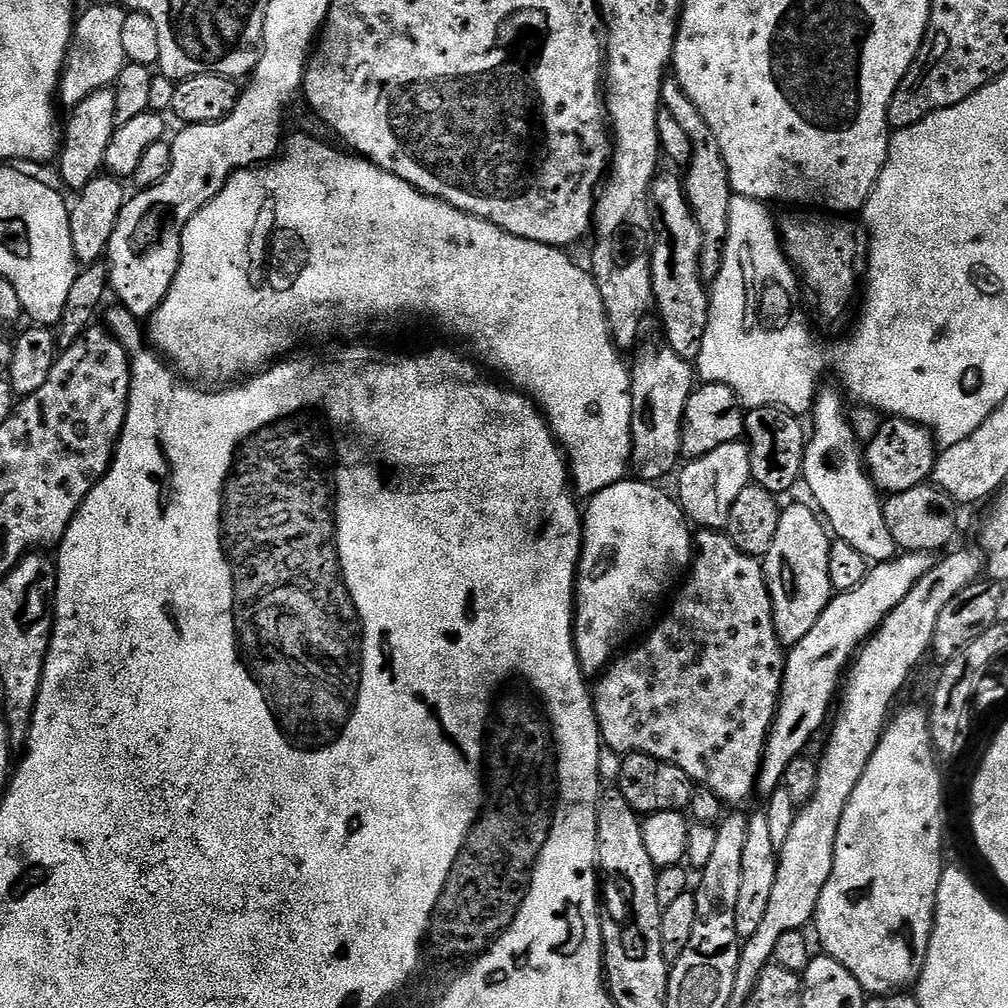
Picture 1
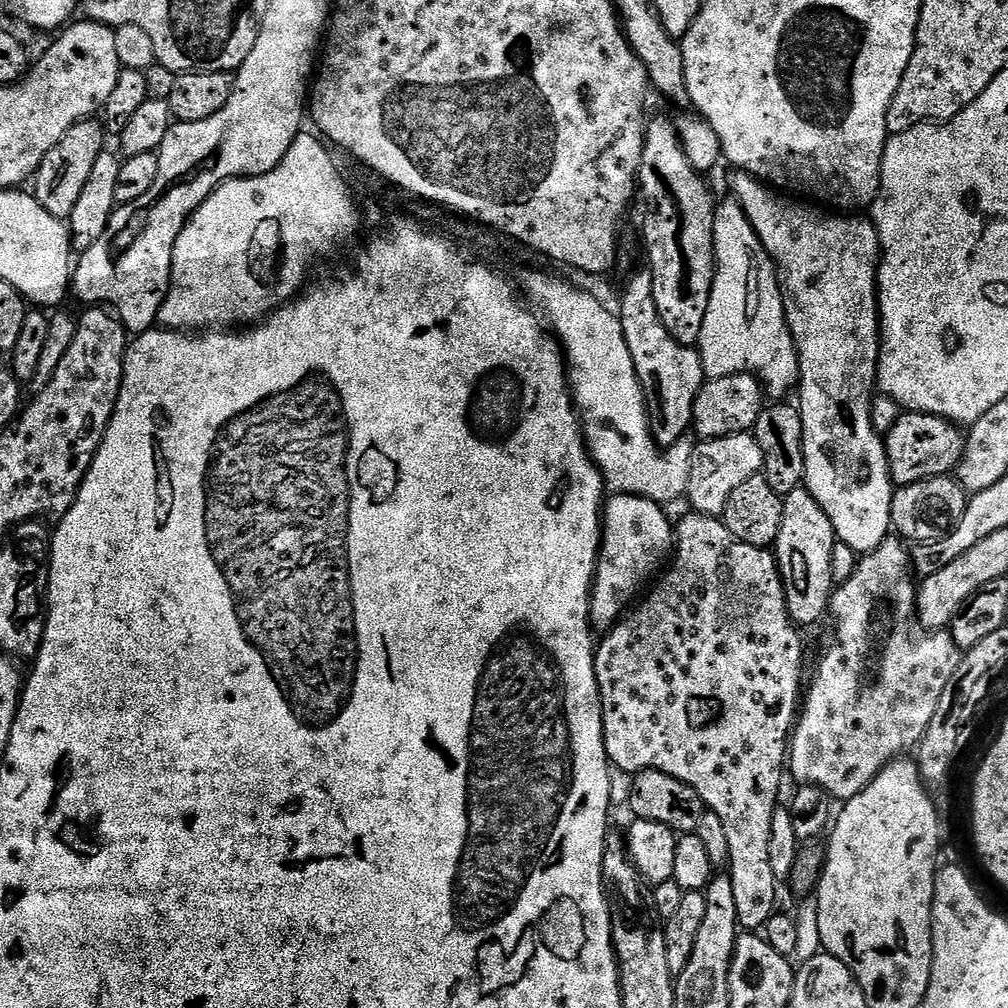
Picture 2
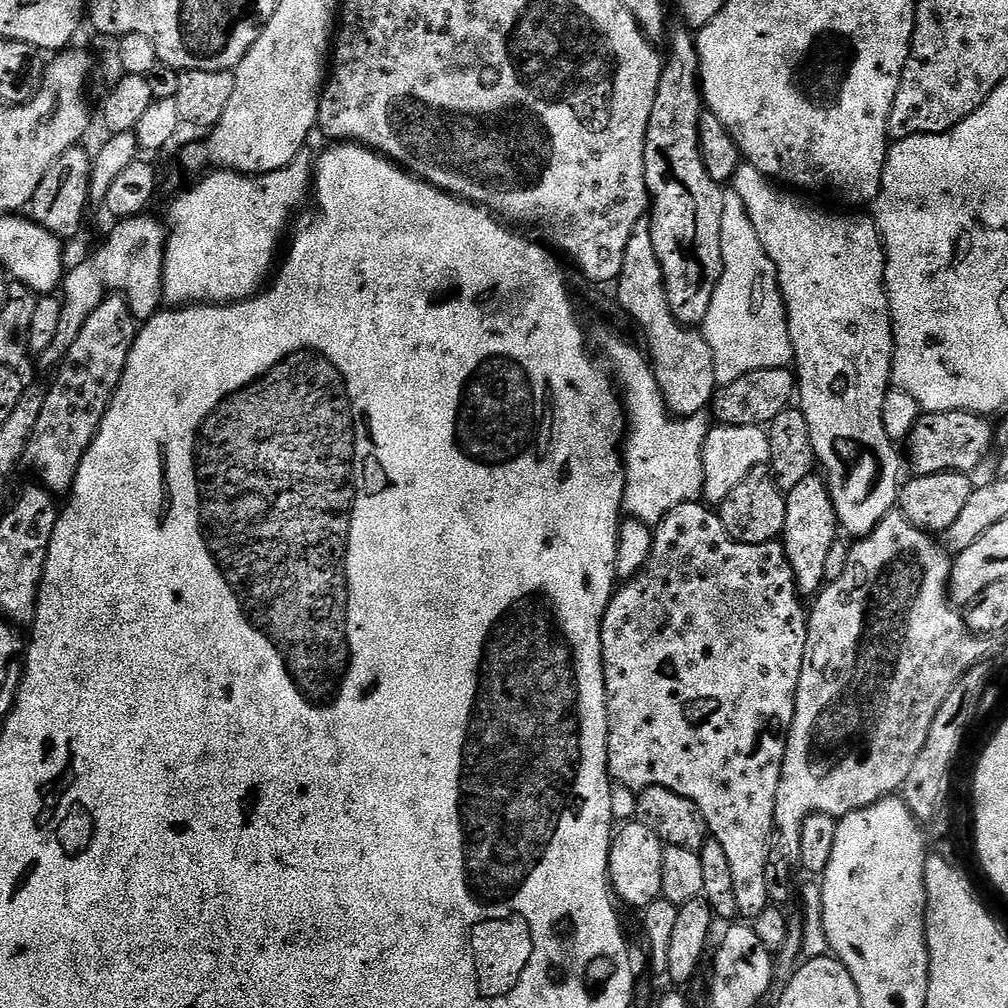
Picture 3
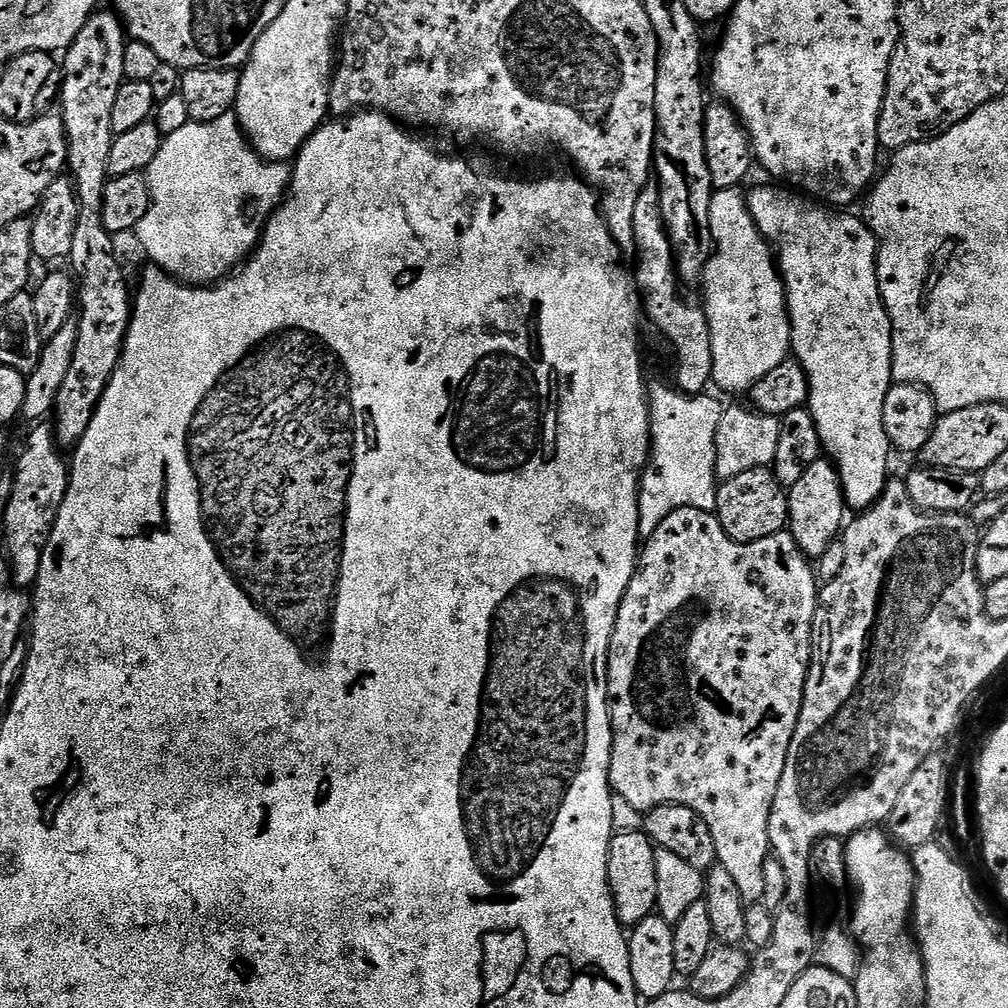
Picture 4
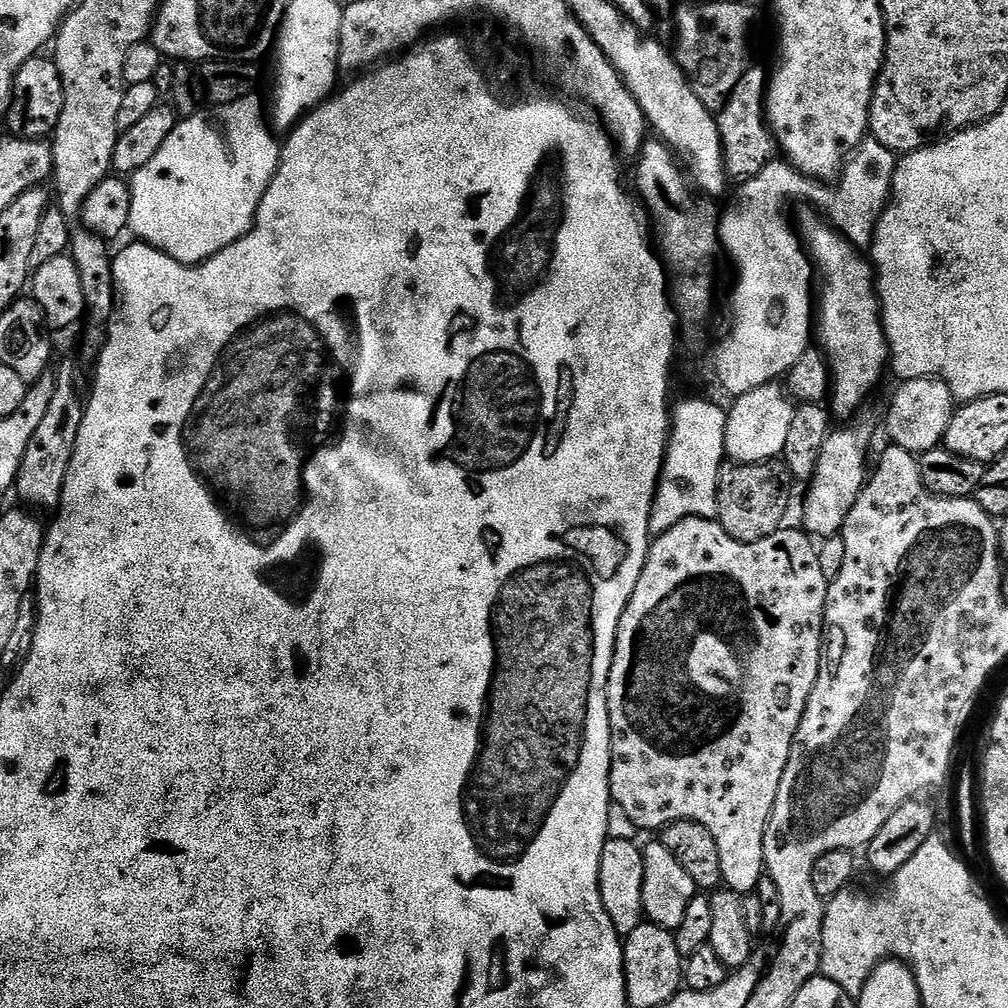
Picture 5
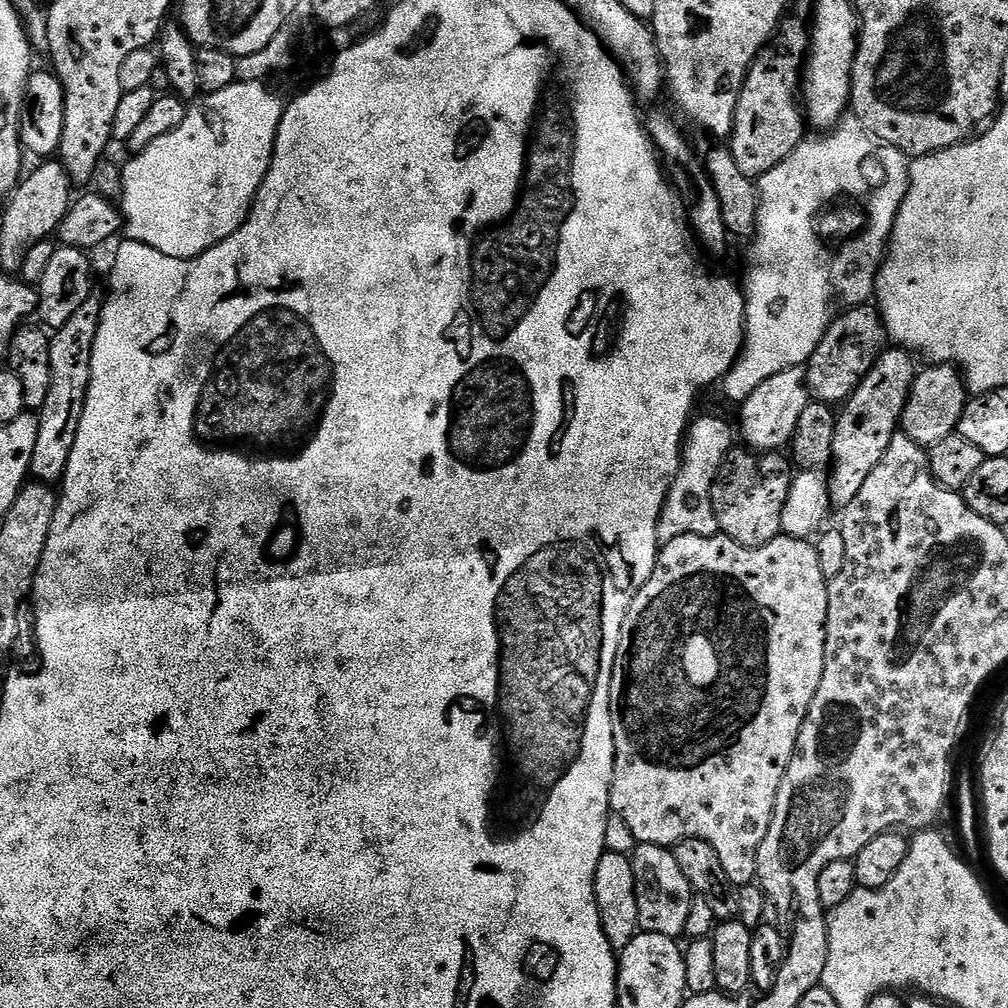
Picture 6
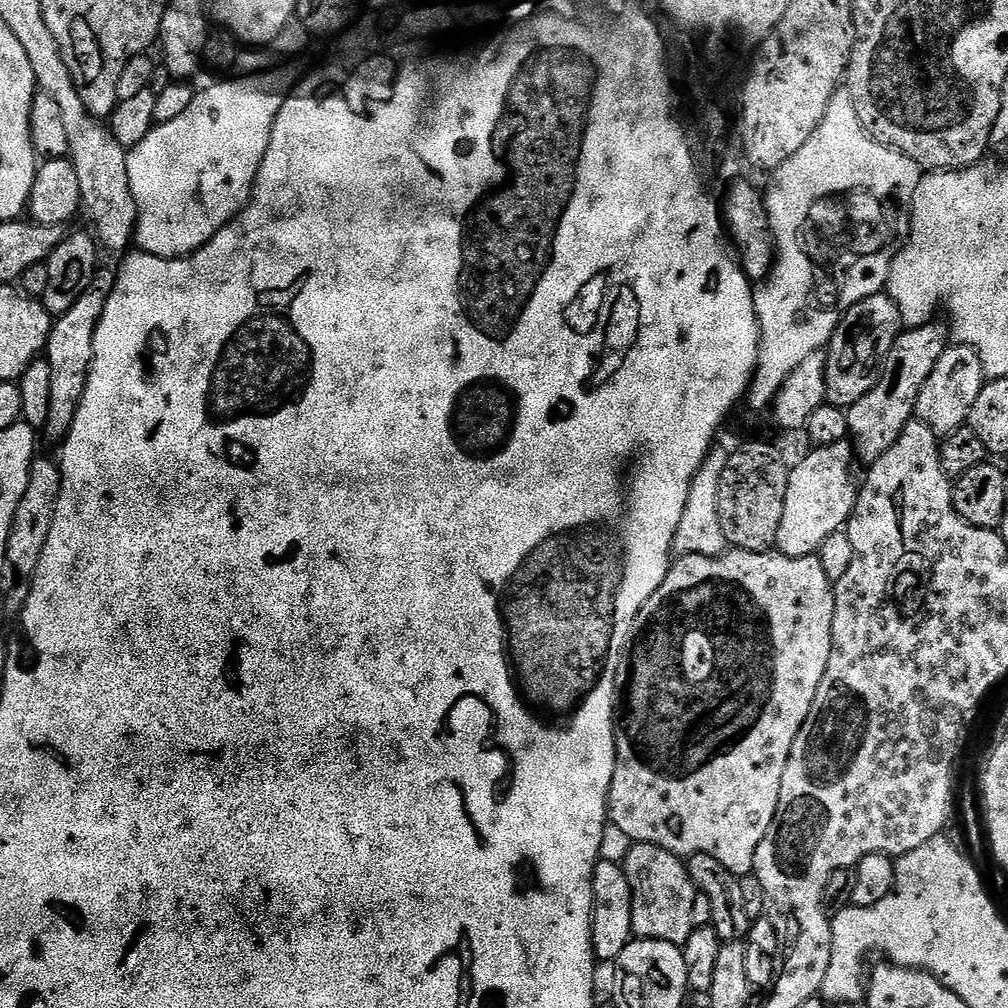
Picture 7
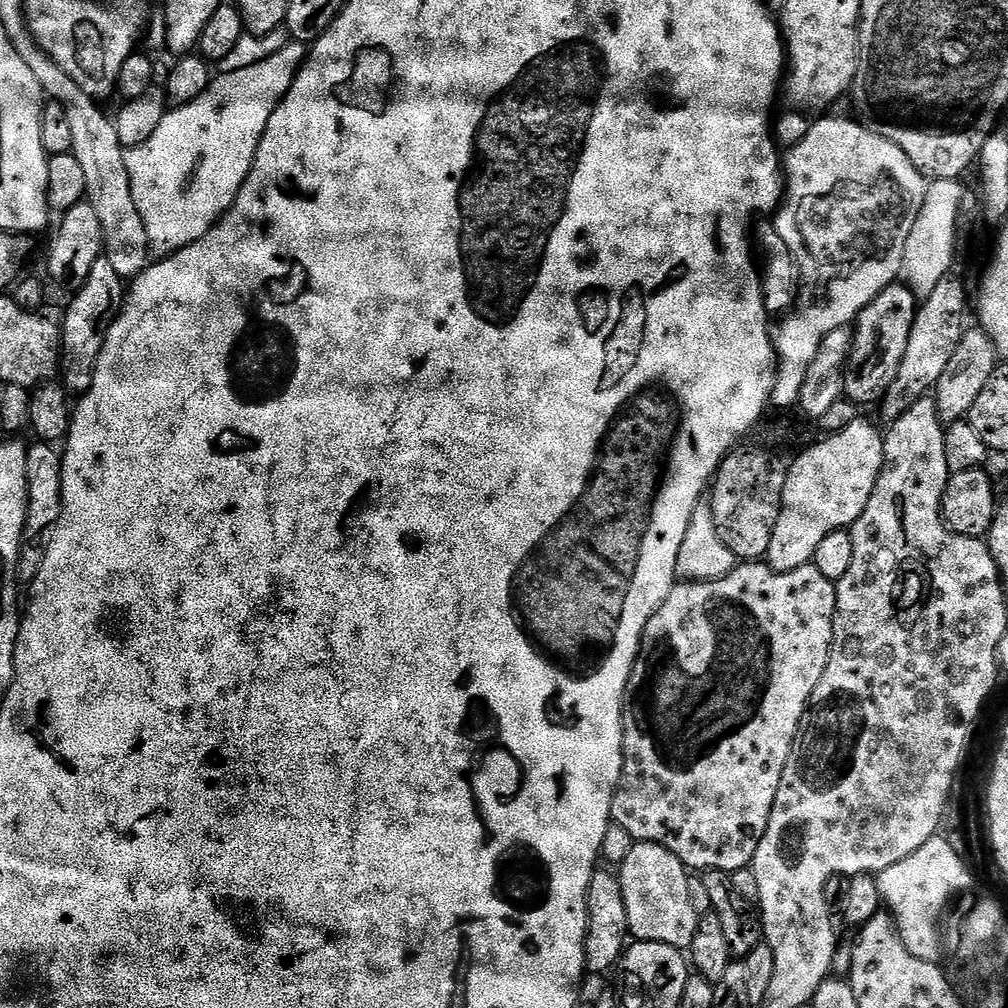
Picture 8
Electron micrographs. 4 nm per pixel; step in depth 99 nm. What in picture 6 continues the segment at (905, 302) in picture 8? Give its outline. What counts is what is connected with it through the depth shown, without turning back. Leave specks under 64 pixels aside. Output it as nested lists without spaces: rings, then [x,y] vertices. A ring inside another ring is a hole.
[[[866,303],[841,311],[808,359],[806,375],[809,397],[817,404],[843,405],[854,394],[862,378],[866,378],[868,371],[875,366],[887,340],[888,332],[884,328],[879,307]]]

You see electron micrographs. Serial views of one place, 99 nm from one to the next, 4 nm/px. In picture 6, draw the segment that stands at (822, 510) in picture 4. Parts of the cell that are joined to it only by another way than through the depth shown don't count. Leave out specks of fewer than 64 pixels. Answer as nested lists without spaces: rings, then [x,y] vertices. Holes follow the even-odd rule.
[[[899,346],[885,347],[854,394],[839,409],[834,430],[834,454],[828,478],[828,498],[837,509],[843,510],[854,502],[858,490],[870,478],[870,470],[882,462],[882,454],[898,434],[900,419],[916,381],[918,360],[913,353]]]

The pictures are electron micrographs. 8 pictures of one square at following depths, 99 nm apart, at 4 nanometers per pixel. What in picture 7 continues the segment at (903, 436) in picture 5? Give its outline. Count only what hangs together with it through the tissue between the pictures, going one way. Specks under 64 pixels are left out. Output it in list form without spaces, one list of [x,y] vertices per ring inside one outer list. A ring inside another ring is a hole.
[[[965,344],[950,346],[944,351],[942,358],[938,358],[938,366],[930,370],[930,378],[926,378],[922,394],[918,394],[915,419],[930,426],[930,430],[940,438],[965,427],[974,401],[984,389],[985,383],[986,377],[982,370],[980,355]]]

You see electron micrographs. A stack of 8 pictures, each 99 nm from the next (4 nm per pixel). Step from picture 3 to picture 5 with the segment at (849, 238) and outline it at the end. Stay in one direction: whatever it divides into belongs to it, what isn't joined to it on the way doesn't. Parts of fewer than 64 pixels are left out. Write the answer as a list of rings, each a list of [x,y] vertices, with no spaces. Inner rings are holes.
[[[820,220],[802,221],[799,231],[819,279],[824,279],[824,289],[818,292],[818,344],[830,369],[830,408],[833,413],[852,412],[875,390],[884,368],[886,372],[890,360],[888,340],[884,336],[873,265],[856,253],[857,245]]]

